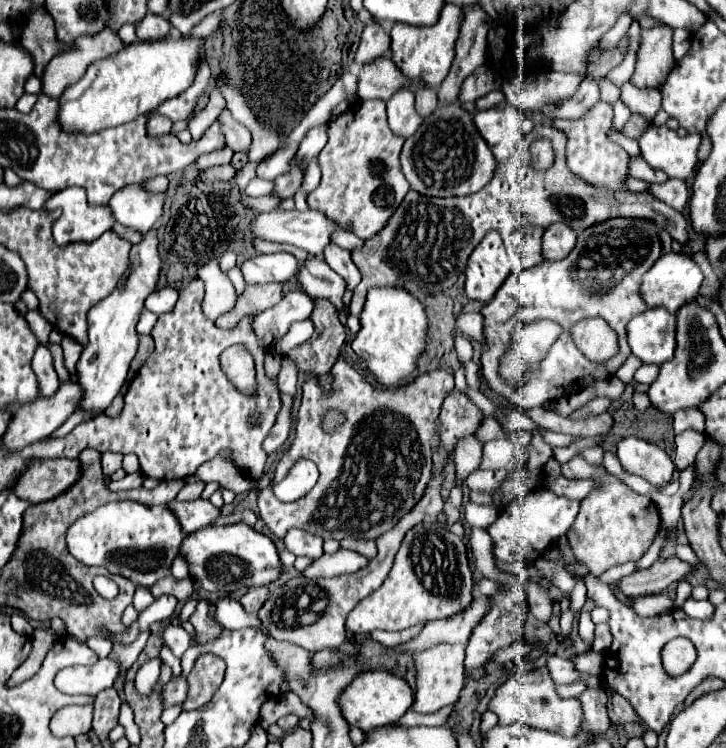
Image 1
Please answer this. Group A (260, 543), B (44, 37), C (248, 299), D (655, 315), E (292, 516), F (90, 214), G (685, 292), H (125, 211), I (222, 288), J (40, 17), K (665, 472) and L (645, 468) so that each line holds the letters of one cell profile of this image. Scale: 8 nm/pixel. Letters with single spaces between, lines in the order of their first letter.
A
B J
C
D
E
F
G
H
I
K L

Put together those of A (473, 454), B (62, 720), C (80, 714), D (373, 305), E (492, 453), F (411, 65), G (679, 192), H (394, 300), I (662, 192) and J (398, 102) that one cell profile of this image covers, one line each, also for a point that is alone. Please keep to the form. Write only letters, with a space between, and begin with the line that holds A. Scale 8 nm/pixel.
A
B C
D H
E
F
G I
J

